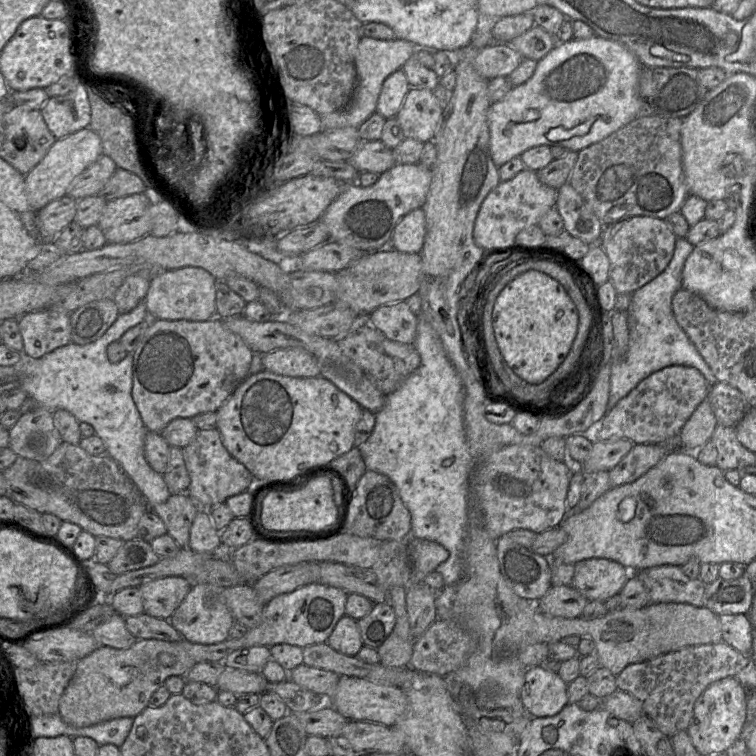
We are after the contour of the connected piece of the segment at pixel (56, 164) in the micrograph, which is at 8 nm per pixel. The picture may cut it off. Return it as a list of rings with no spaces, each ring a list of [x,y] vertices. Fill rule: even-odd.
[[[90,127],[57,139],[45,157],[25,175],[26,196],[30,208],[37,212],[49,202],[65,196],[74,179],[102,154],[101,139]]]

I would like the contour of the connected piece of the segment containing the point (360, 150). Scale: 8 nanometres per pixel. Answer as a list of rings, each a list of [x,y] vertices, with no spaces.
[[[381,140],[361,142],[348,162],[362,172],[373,172],[381,174],[396,162],[393,149],[386,147]]]

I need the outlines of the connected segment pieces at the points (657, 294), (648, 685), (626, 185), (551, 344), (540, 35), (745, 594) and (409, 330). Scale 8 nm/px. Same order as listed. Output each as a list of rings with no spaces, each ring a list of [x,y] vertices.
[[[677,238],[673,257],[654,279],[630,296],[630,312],[636,317],[636,327],[629,330],[627,352],[621,360],[611,362],[608,411],[627,396],[642,380],[663,368],[682,365],[698,369],[710,385],[718,382],[709,365],[678,324],[672,309],[672,298],[682,288],[682,270],[694,246],[685,238]]]
[[[724,641],[686,646],[651,660],[627,665],[616,676],[616,685],[618,689],[638,698],[642,702],[643,714],[653,720],[662,733],[672,737],[681,730],[687,730],[693,716],[695,701],[711,683],[728,676],[736,676],[749,662],[750,655],[737,651]]]
[[[640,116],[578,152],[568,182],[592,208],[600,222],[609,225],[633,216],[665,219],[680,212],[690,196],[682,168],[681,128],[683,118]]]
[[[528,270],[510,281],[496,298],[492,312],[493,328],[499,350],[509,367],[531,384],[544,382],[567,357],[577,334],[579,315],[563,286],[549,275]]]
[[[538,25],[512,39],[510,44],[524,58],[540,60],[557,43],[555,36]]]
[[[746,574],[734,580],[723,580],[719,577],[706,584],[704,607],[718,616],[748,614],[753,597],[753,584]]]
[[[405,301],[388,303],[368,315],[368,322],[388,339],[413,344],[417,332],[417,316]]]

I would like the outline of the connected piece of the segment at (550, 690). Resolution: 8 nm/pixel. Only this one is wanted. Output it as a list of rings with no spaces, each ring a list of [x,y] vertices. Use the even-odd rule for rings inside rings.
[[[533,666],[525,670],[520,699],[530,716],[553,716],[568,703],[567,686],[557,672]]]

